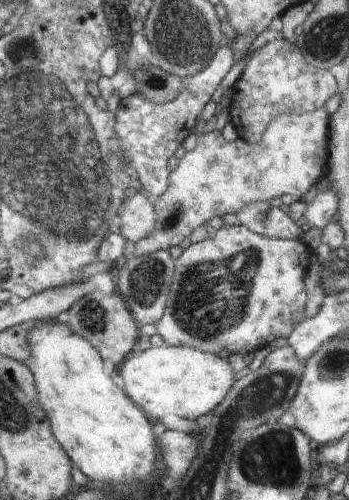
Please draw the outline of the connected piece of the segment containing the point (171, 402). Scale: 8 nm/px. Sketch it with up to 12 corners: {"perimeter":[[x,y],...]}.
{"perimeter":[[166,343],[120,367],[156,421],[211,414],[236,384],[228,360]]}

